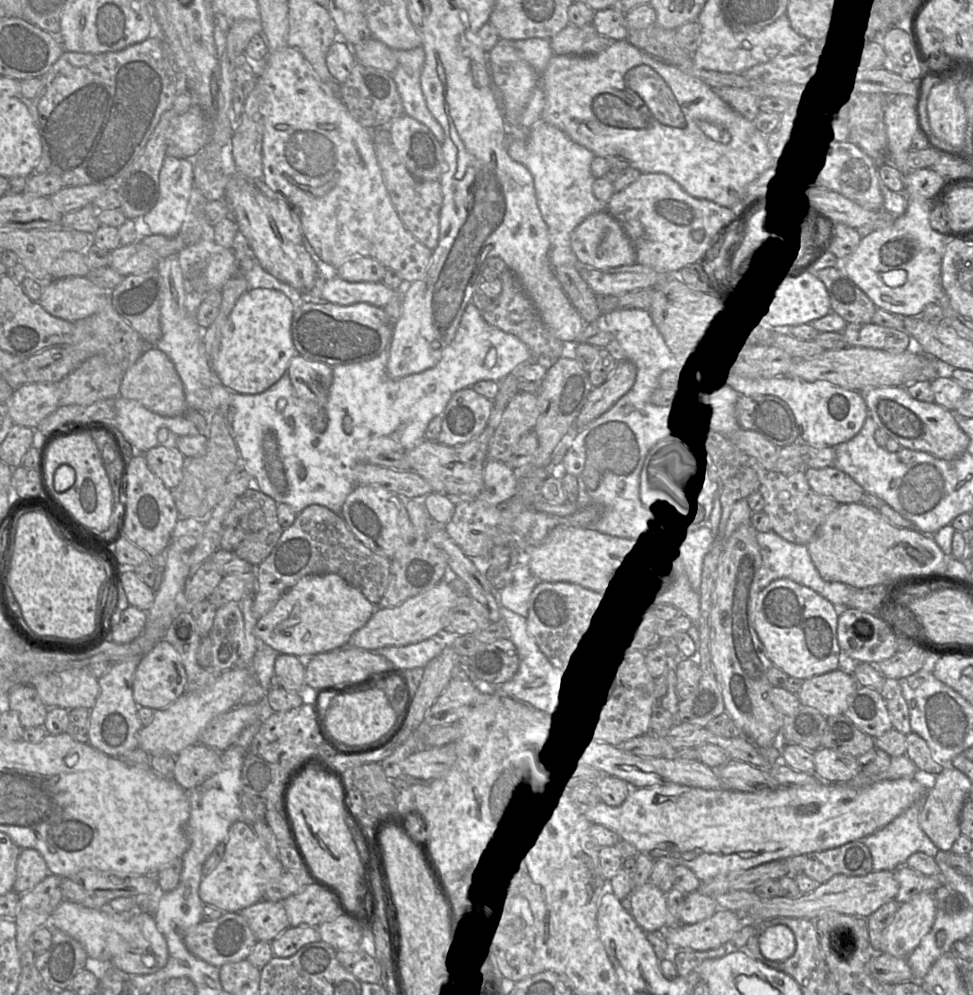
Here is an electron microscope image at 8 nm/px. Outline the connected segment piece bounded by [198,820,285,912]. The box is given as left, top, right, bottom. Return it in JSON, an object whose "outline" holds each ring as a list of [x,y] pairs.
{"outline":[[[239,820],[230,826],[224,854],[214,870],[202,877],[198,894],[205,905],[225,912],[240,912],[262,900],[266,887],[284,871],[278,858],[269,854],[251,825]]]}

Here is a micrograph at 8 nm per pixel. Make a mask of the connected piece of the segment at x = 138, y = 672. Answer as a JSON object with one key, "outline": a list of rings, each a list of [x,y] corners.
{"outline":[[[162,639],[139,661],[133,677],[133,698],[139,707],[162,709],[186,692],[186,684],[187,676],[180,654]]]}

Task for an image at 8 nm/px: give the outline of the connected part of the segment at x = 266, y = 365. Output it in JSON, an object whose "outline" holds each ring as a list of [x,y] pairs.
{"outline":[[[249,289],[238,299],[222,328],[220,349],[212,361],[213,371],[226,388],[240,394],[260,394],[287,373],[289,363],[296,355],[291,333],[294,312],[292,301],[274,289]]]}

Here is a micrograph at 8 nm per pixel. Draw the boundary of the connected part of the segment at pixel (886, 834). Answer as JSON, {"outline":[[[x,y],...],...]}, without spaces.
{"outline":[[[922,801],[917,802],[896,817],[891,823],[879,829],[875,833],[862,838],[872,856],[873,871],[895,871],[900,866],[906,865],[907,859],[916,852],[923,852],[935,857],[939,849],[925,834],[919,825],[919,814]]]}

